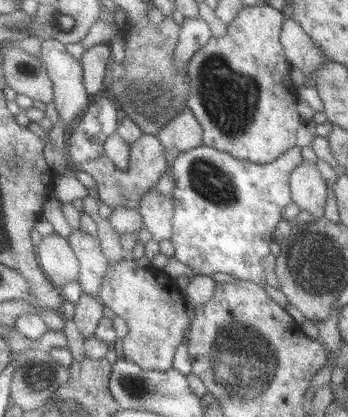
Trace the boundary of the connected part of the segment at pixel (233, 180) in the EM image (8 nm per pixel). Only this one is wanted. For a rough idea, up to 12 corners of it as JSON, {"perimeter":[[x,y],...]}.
{"perimeter":[[202,146],[173,170],[174,258],[262,286],[295,146]]}

